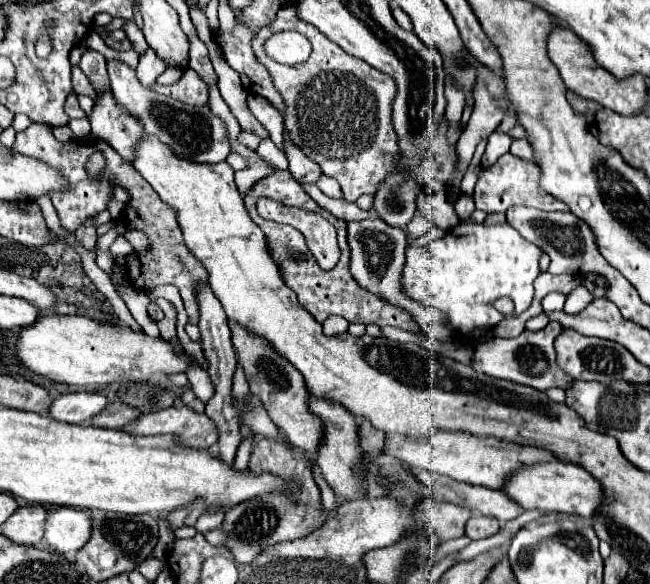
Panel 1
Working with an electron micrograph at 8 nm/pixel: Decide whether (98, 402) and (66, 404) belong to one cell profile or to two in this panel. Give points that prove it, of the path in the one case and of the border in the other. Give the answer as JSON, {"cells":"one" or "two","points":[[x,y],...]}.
{"cells":"one","points":[[82,402]]}

